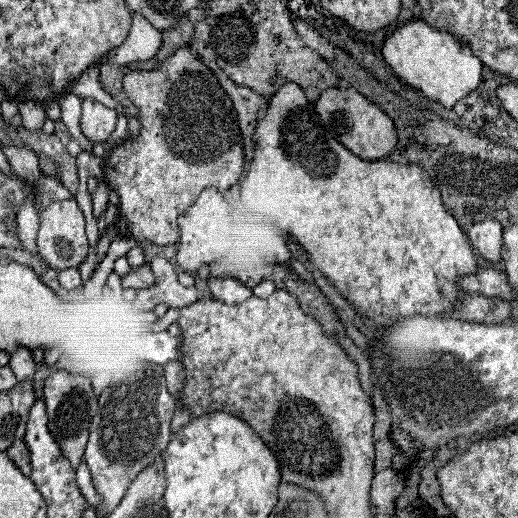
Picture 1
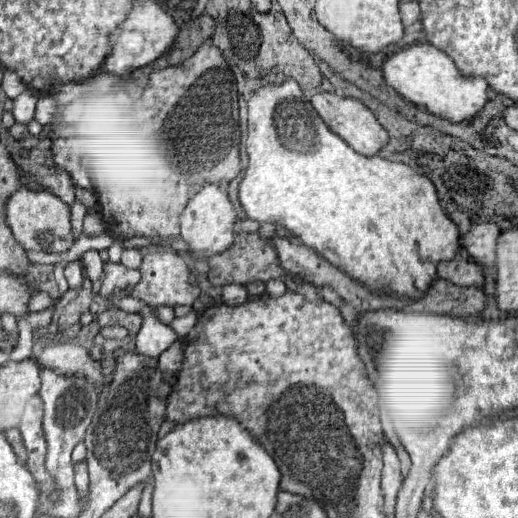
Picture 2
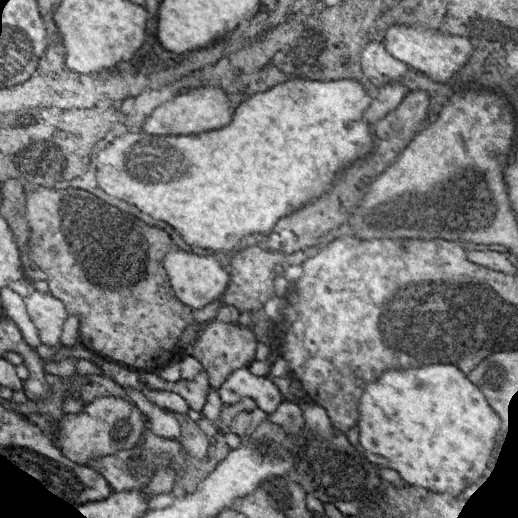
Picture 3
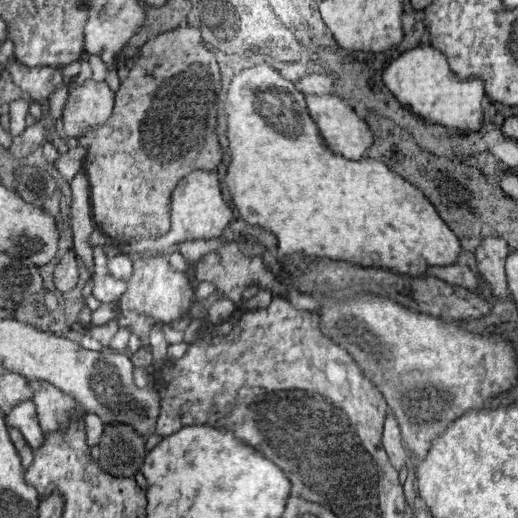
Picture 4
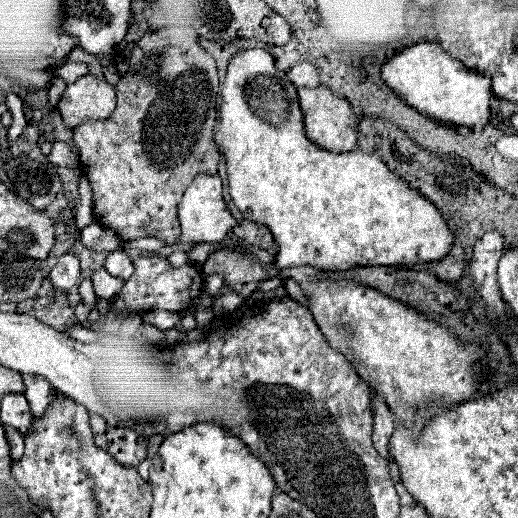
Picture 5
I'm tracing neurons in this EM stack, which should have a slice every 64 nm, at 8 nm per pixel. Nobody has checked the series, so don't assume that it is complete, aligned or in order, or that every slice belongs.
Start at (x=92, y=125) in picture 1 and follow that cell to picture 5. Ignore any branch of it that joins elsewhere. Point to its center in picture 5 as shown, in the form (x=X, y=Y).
(x=88, y=98)

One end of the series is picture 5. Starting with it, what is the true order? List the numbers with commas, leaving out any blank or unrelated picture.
5, 4, 3, 2, 1

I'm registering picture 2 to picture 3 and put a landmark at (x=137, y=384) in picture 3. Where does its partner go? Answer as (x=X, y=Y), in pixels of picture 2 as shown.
(x=85, y=223)

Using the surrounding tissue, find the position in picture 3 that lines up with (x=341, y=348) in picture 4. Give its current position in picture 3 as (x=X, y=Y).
(x=379, y=242)

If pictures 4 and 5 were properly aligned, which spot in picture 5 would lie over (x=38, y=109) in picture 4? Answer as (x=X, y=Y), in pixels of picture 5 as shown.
(x=39, y=110)

